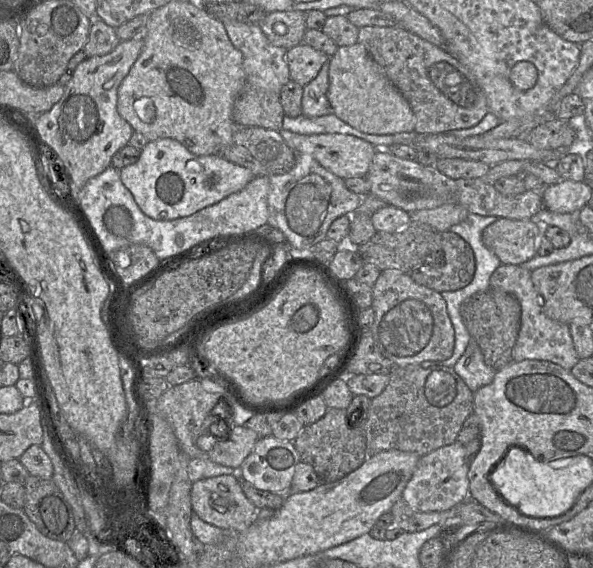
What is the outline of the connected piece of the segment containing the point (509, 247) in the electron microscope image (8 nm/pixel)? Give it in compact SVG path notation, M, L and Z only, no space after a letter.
M500 218L482 233L483 243L502 264L523 265L538 254L542 225L529 220Z

